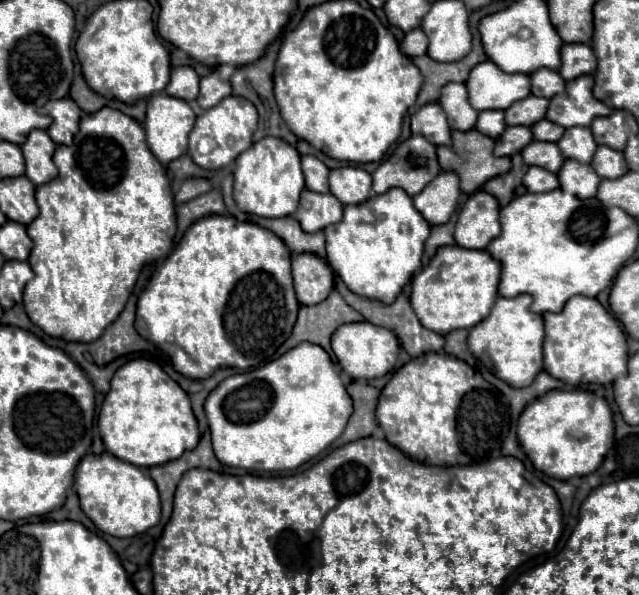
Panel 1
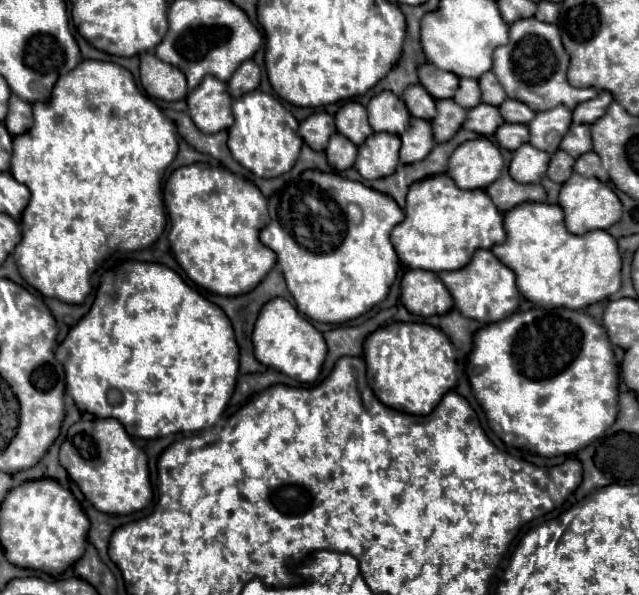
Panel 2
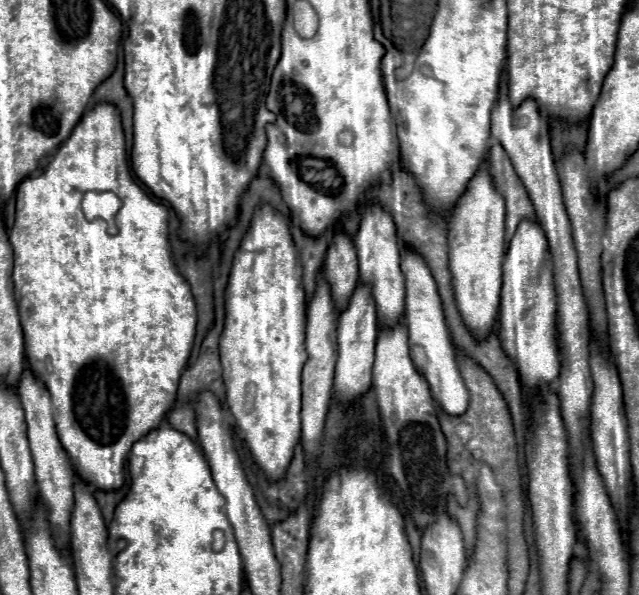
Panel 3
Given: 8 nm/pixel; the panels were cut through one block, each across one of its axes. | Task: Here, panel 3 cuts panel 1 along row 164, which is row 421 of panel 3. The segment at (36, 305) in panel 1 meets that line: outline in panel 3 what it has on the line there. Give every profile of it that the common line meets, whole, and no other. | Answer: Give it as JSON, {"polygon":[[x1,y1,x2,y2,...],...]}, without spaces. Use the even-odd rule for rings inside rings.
{"polygon":[[96,104,82,120,80,124,72,130,70,138,62,142,62,146,56,150,54,158,46,166,46,170,38,178,24,180,18,186,16,192,16,220,10,230,10,244,14,248,14,286,20,294,20,322,24,328,24,340,26,340,26,360,32,368,32,372,42,380,46,390,50,392,52,386,52,404,56,408,56,428,60,442,64,450,68,452,72,466,76,474,88,482,100,488,102,492,110,492,116,488,124,486,124,460,136,440,144,436,144,432,152,432,152,428,158,428,164,420,164,416,170,412,170,408,176,402,176,392,178,392,178,382,180,376,188,364,192,346,194,346,194,336,196,336,196,308,194,308,194,298,190,292,190,286,186,280,178,274,178,270,172,264,170,258,170,244,168,244,168,210,160,204,156,204,134,180,132,172,128,170,128,160,126,160,126,146,124,146,124,130,120,124,120,114,116,106,112,104],[86,192,114,192,122,200,120,208,120,234,108,234,106,232,106,222,104,220,86,220,80,208,80,200]]}

